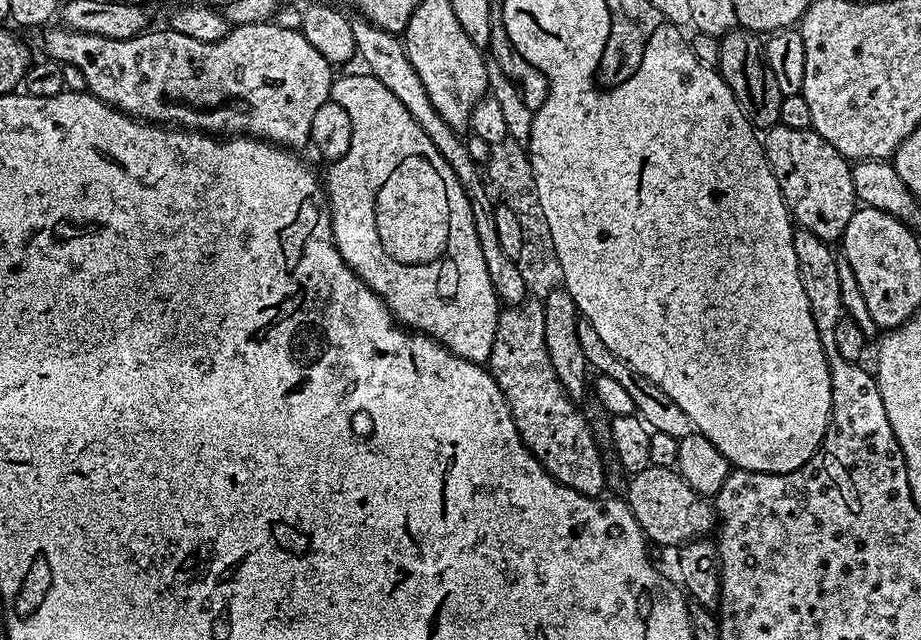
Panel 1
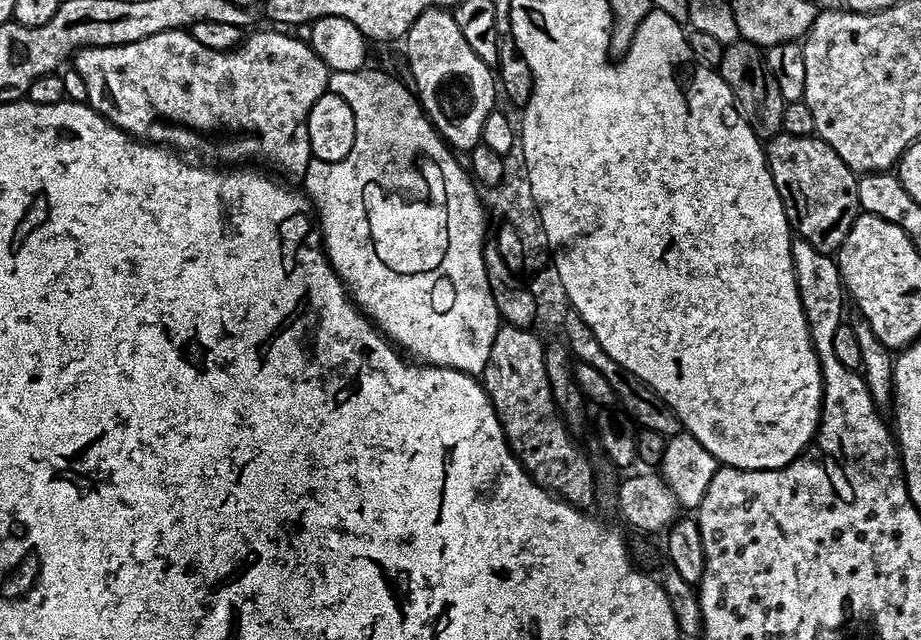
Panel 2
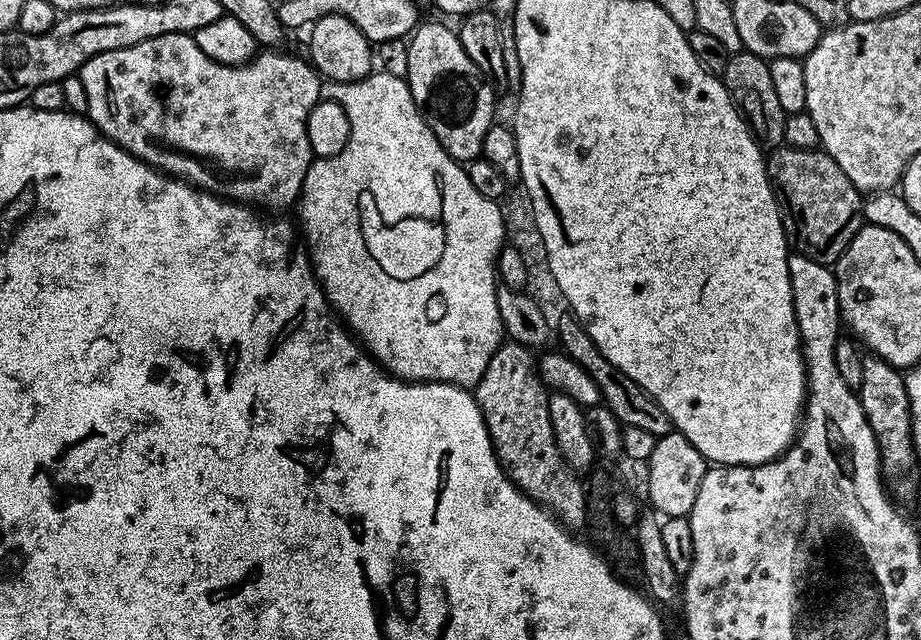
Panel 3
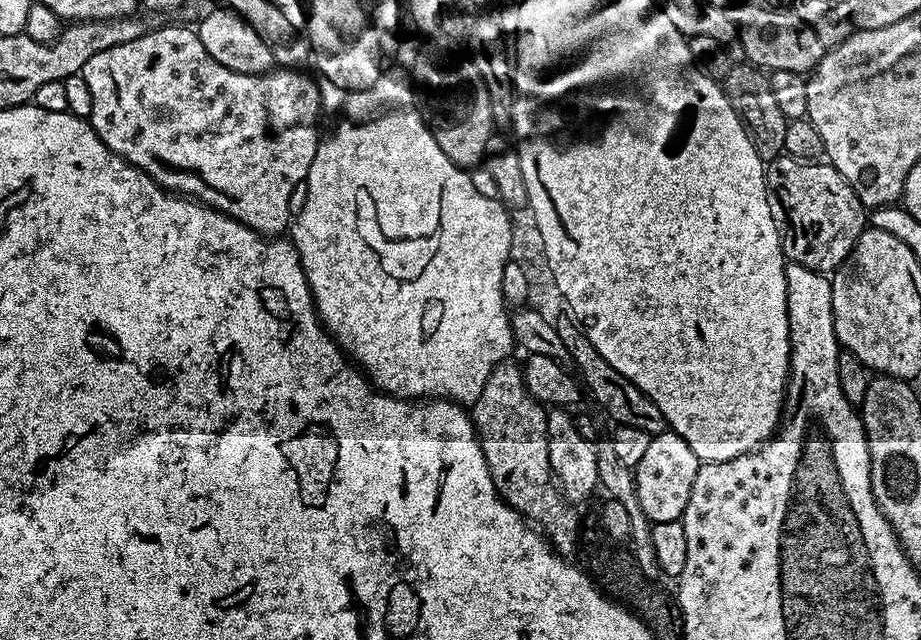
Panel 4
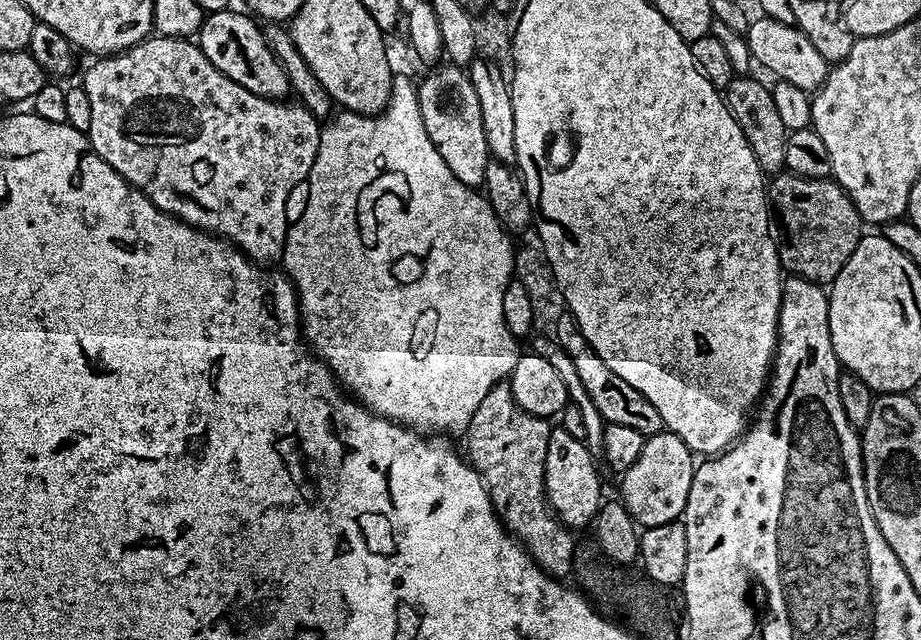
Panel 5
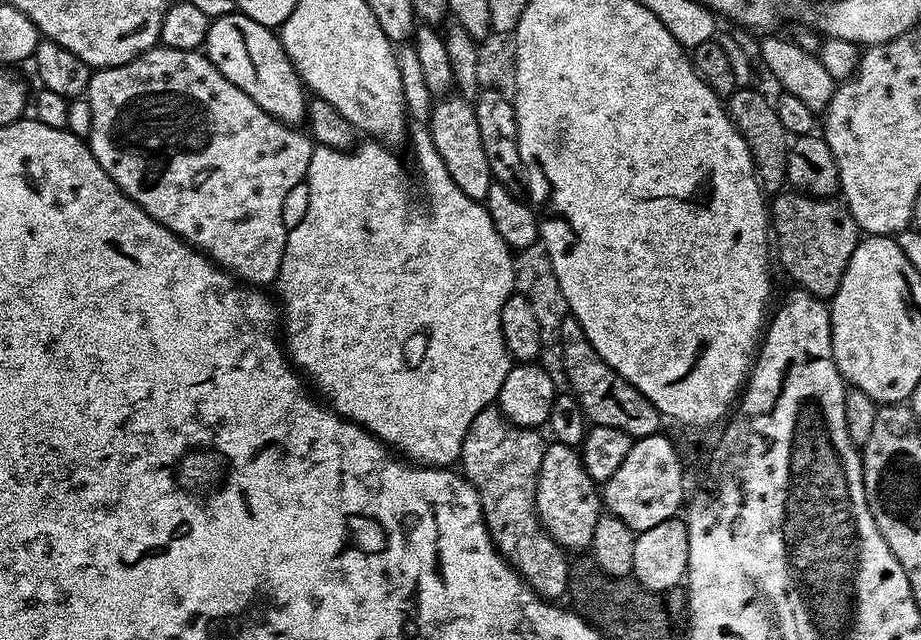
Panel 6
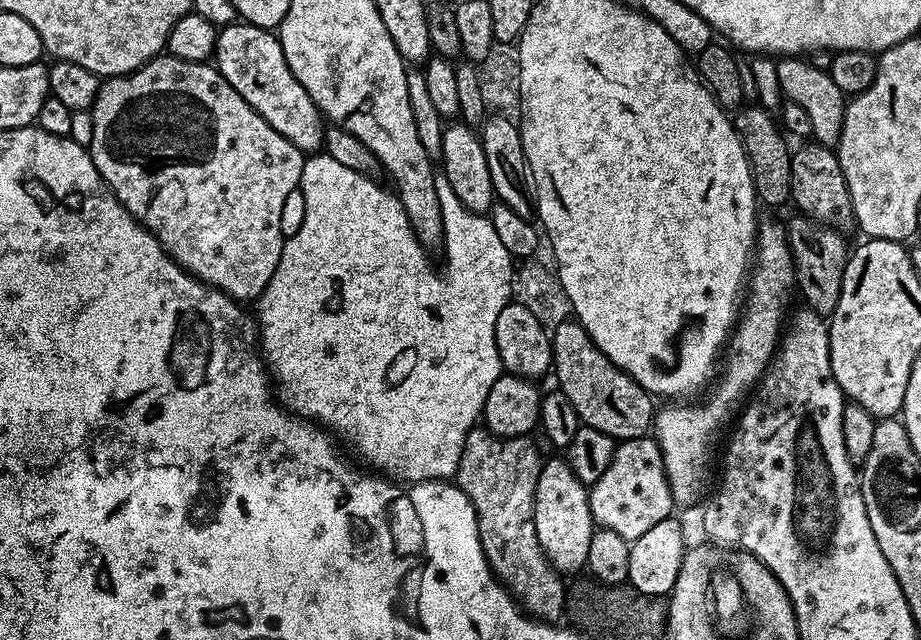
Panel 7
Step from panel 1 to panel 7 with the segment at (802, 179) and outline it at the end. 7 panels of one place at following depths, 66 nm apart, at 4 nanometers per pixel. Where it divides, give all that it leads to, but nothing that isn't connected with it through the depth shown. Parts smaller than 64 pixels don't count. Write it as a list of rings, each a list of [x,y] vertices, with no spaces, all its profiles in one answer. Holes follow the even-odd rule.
[[[796,214],[792,221],[787,221],[788,242],[792,246],[792,259],[796,261],[796,282],[799,295],[804,295],[803,303],[819,316],[830,318],[838,306],[838,298],[842,294],[842,278],[844,267],[848,264],[850,244],[844,241],[845,233],[838,228],[829,228],[827,224],[818,224],[803,214]]]

